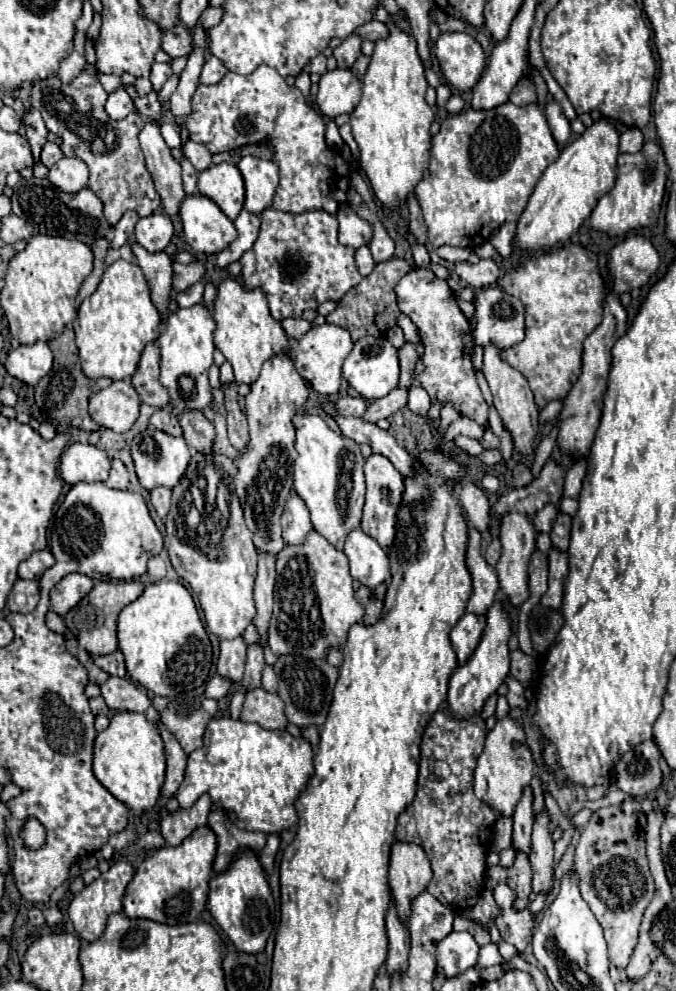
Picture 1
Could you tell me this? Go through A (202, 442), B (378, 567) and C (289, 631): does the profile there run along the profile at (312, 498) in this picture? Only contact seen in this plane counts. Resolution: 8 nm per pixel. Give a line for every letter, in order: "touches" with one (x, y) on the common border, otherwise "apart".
A: apart
B: touches (347, 536)
C: touches (327, 540)

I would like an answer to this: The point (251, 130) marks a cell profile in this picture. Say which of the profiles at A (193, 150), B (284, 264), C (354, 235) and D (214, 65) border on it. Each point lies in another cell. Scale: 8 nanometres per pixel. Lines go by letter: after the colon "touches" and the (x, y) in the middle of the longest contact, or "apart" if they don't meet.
A: touches (202, 143)
B: touches (303, 212)
C: touches (340, 206)
D: touches (214, 83)

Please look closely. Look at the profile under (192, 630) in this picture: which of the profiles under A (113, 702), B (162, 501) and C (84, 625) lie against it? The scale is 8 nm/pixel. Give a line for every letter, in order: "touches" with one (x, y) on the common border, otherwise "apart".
A: touches (140, 686)
B: apart
C: touches (120, 612)

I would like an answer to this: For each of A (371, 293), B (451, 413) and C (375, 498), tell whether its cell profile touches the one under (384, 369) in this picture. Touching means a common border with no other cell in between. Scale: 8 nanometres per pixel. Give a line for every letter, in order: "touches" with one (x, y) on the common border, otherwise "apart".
A: touches (371, 334)
B: apart
C: apart

